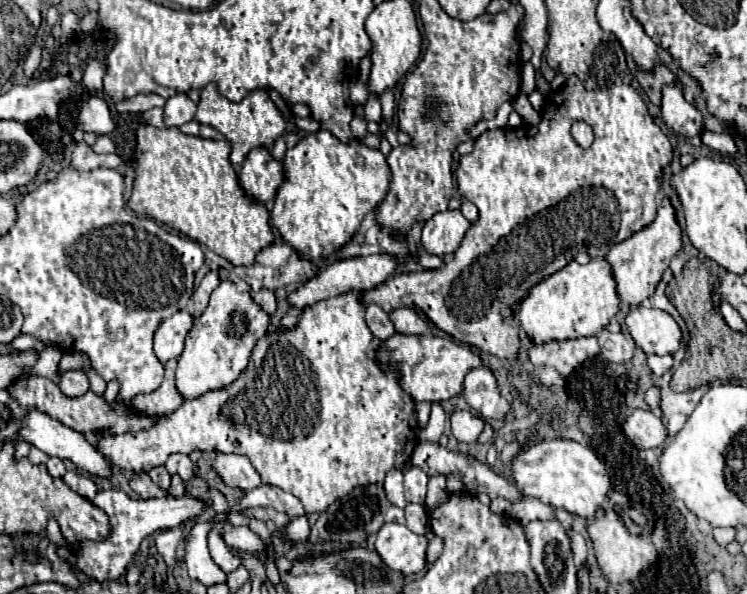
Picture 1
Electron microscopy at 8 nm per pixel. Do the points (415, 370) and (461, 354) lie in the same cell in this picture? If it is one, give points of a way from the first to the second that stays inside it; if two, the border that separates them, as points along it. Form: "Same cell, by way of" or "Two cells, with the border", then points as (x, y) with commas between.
Same cell, by way of (430, 366), (447, 359)

